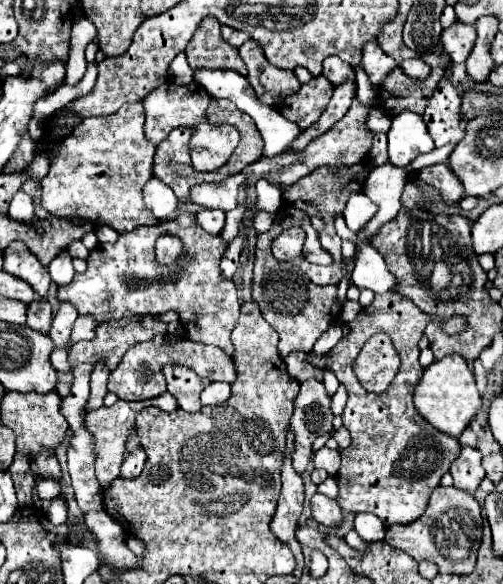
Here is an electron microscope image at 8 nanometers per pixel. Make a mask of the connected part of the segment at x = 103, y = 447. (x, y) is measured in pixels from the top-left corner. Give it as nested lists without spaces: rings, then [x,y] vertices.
[[[165,392],[157,398],[151,398],[151,400],[143,400],[143,402],[125,402],[125,400],[117,400],[113,406],[101,406],[99,410],[91,410],[85,414],[85,424],[89,426],[91,434],[95,436],[97,440],[97,446],[95,446],[95,454],[97,454],[97,462],[95,462],[95,474],[97,474],[97,480],[99,484],[105,488],[109,486],[115,478],[119,478],[119,466],[123,462],[123,454],[125,454],[125,444],[127,444],[127,438],[133,430],[133,424],[135,424],[135,416],[137,412],[141,412],[143,408],[147,406],[159,406],[161,410],[165,412],[173,412],[179,408],[177,400],[173,398],[173,394]]]

